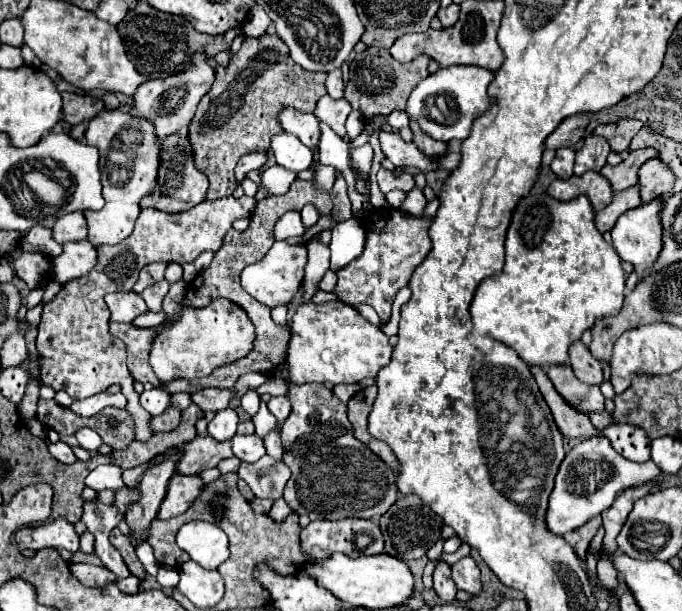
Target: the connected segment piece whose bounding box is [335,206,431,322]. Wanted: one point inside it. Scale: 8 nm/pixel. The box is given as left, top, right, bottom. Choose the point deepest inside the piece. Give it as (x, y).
(397, 244)

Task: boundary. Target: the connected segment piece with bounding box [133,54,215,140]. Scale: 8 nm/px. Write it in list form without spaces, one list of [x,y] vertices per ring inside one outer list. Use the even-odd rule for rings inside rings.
[[[195,54],[191,56],[191,68],[163,80],[147,80],[145,84],[141,84],[133,94],[133,114],[139,118],[149,118],[155,126],[159,140],[165,138],[167,134],[187,130],[189,122],[195,116],[199,100],[211,90],[213,80],[215,80],[213,66],[207,62],[203,54]]]

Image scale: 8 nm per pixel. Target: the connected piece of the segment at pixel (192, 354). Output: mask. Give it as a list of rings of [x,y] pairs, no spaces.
[[[179,280],[171,286],[163,300],[163,312],[169,320],[159,326],[157,336],[151,342],[149,362],[161,382],[173,382],[179,378],[205,378],[215,368],[243,358],[253,348],[255,330],[243,308],[225,298],[217,298],[205,308],[189,308],[183,300],[185,282]]]

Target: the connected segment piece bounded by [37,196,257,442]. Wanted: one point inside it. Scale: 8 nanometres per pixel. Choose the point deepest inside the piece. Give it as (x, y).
(78, 355)

